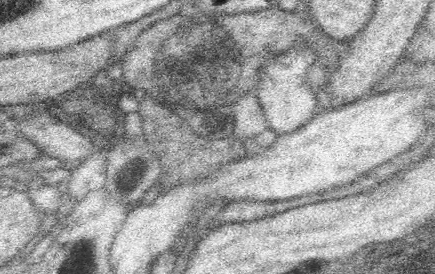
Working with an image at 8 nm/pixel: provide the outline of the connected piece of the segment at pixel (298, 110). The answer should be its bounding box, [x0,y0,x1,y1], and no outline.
[255,45,320,133]

